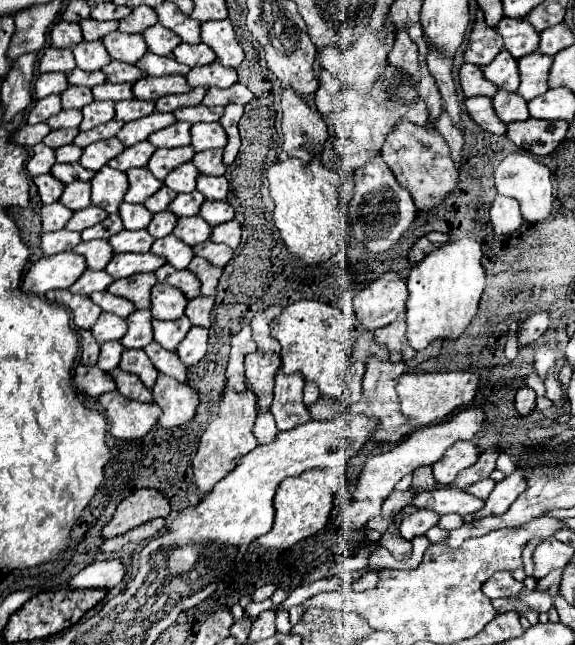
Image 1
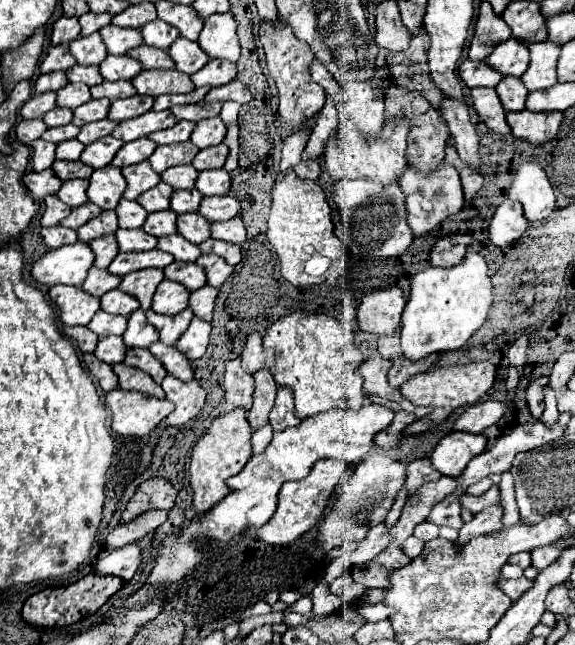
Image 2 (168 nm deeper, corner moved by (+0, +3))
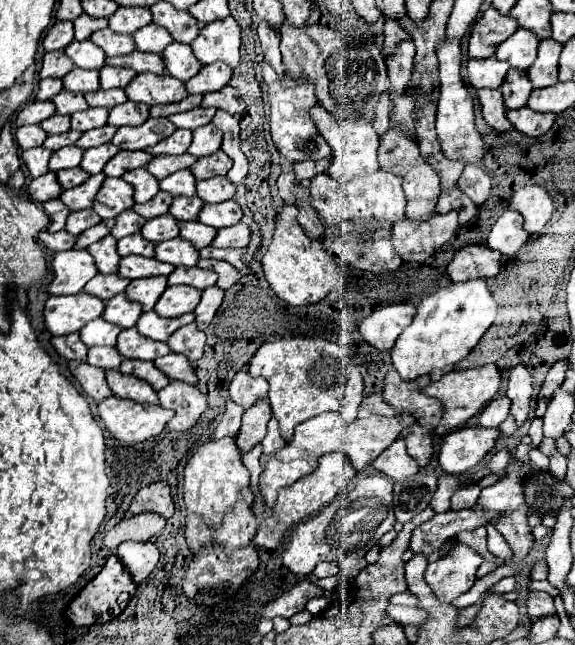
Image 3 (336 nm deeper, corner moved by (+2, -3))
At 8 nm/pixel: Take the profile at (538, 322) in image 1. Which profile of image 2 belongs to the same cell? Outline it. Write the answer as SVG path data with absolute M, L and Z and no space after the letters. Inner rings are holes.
M530 335L518 337L514 343L508 345L508 351L506 351L510 365L516 365L520 373L522 373L522 369L526 365L526 347L528 347L528 343L530 343Z

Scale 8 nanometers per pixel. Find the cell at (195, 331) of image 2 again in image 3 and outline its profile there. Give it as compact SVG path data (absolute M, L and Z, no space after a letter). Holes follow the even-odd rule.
M196 323L184 325L178 331L174 331L168 339L168 345L174 353L182 353L188 357L190 363L198 361L202 357L204 351L204 343L206 343L206 335L196 327Z

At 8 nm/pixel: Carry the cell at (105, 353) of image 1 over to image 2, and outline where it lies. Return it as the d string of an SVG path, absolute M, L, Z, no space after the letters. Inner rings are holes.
M106 337L98 341L98 347L94 351L94 355L104 361L104 363L122 363L124 361L124 353L126 353L126 345L122 341L122 337Z

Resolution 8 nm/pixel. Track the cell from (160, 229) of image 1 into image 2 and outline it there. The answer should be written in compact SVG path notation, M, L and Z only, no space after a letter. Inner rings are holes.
M172 209L150 213L142 229L144 229L146 233L154 235L154 237L172 235L172 233L176 233L176 217L178 217L178 215L176 215Z

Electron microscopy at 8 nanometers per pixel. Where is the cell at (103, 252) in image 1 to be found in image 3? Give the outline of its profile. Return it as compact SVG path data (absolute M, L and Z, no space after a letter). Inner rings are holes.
M112 235L90 245L88 253L94 257L94 263L100 273L118 273L120 255L116 251L116 239Z

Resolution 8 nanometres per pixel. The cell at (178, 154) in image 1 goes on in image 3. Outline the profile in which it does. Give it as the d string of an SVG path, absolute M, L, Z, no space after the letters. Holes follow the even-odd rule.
M184 153L184 155L160 155L160 157L154 157L146 169L160 181L180 169L190 169L192 165L196 163L196 157L190 155L190 153Z

